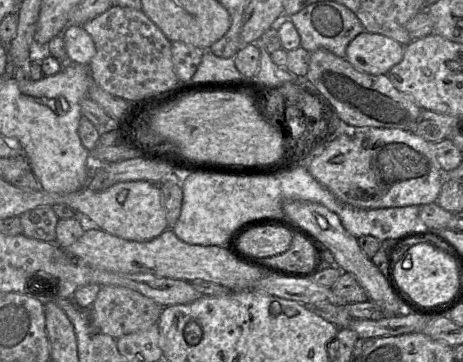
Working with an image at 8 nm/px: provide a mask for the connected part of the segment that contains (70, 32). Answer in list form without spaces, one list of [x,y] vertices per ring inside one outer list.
[[[68,25],[62,33],[68,62],[89,65],[96,54],[92,37],[79,25]]]

